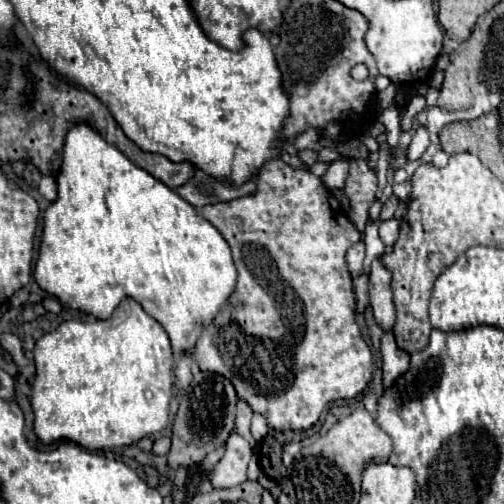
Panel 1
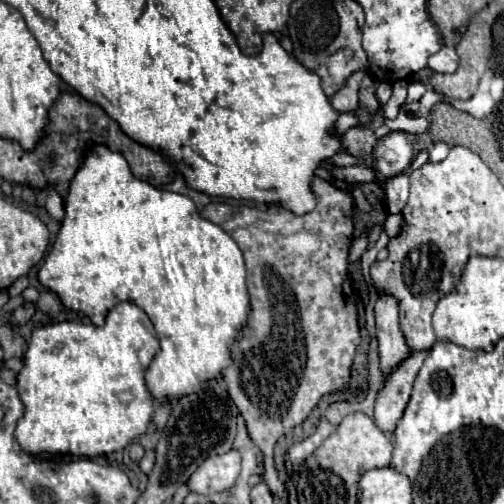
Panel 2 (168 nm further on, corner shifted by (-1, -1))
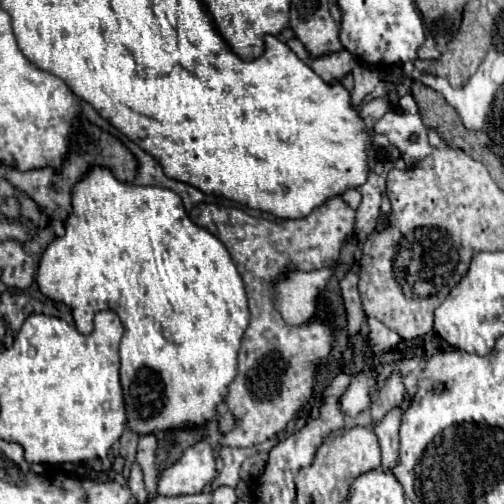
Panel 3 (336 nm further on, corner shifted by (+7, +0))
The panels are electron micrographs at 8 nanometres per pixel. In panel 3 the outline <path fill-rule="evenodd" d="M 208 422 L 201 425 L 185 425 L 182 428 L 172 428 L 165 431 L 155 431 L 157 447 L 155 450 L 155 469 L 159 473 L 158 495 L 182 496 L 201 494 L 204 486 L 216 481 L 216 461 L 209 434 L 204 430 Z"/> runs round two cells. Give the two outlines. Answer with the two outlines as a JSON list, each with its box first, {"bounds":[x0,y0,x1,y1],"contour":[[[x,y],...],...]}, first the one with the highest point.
[{"bounds":[155,422,209,473],"contour":[[[208,422],[201,425],[185,425],[182,428],[172,428],[165,431],[155,431],[157,447],[155,450],[155,469],[162,473],[179,463],[181,456],[195,444],[209,440],[209,434],[204,430],[209,427]]]},{"bounds":[158,441,216,496],"contour":[[[203,441],[189,448],[179,463],[159,473],[158,495],[182,496],[201,494],[204,486],[216,481],[216,461],[212,442]]]}]

